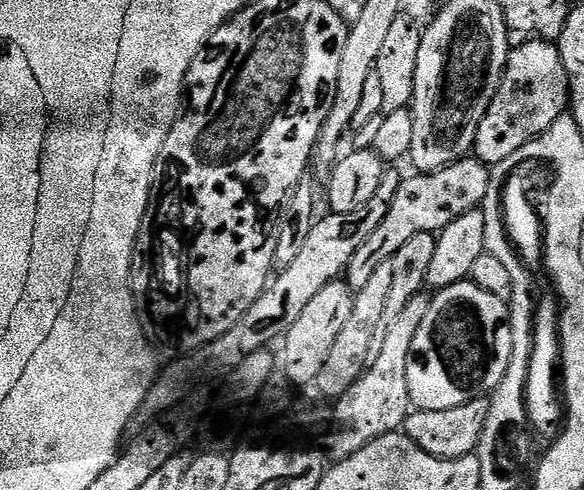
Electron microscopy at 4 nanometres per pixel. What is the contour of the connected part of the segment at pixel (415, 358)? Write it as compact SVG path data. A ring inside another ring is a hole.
M468 280L432 295L407 360L409 400L416 409L459 408L459 404L492 395L503 384L513 355L509 308L510 303L483 292L483 288Z

